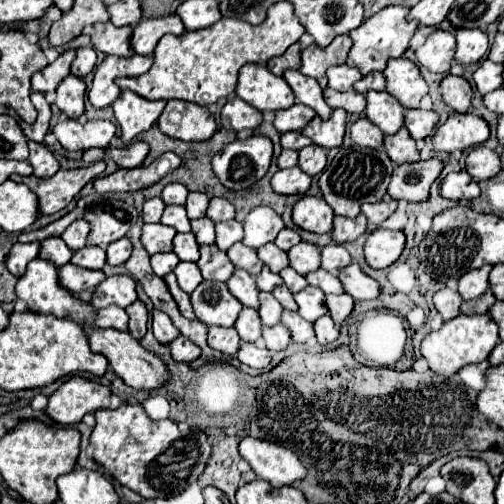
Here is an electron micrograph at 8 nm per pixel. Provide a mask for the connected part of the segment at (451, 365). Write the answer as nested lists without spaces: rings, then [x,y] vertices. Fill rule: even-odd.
[[[457,315],[451,321],[445,321],[439,331],[431,331],[423,343],[421,343],[421,355],[427,359],[429,369],[437,375],[451,377],[461,367],[469,363],[481,363],[489,357],[493,347],[499,343],[499,327],[495,327],[495,321],[489,315]]]

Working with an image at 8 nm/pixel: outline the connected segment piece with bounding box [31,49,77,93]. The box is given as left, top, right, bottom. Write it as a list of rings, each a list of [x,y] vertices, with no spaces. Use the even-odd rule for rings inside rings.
[[[69,49],[65,53],[61,53],[57,57],[57,61],[49,63],[43,71],[35,73],[33,79],[31,79],[31,87],[33,91],[39,91],[39,93],[47,93],[47,91],[55,91],[57,85],[71,73],[71,63],[75,61],[75,51]]]

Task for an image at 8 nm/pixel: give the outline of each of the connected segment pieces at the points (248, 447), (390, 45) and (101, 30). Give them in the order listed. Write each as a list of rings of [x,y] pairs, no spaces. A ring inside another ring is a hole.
[[[245,437],[239,443],[239,453],[251,465],[255,475],[273,487],[291,485],[305,477],[305,467],[299,457],[279,443]]]
[[[389,5],[389,7],[381,9],[379,13],[375,13],[363,25],[359,25],[355,31],[349,33],[349,37],[353,39],[353,47],[349,51],[347,65],[357,67],[363,75],[367,75],[371,71],[383,71],[389,57],[401,57],[405,53],[405,49],[409,47],[409,41],[415,33],[415,27],[417,27],[417,21],[407,21],[405,7]]]
[[[95,23],[91,33],[91,43],[97,51],[117,57],[133,57],[135,51],[131,47],[133,27],[115,27],[113,23]]]

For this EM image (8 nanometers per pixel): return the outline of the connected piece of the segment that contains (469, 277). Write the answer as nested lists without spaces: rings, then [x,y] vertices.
[[[483,265],[481,269],[469,271],[459,279],[459,293],[463,295],[465,301],[471,301],[479,295],[483,295],[489,289],[489,273],[491,273],[491,265]]]

